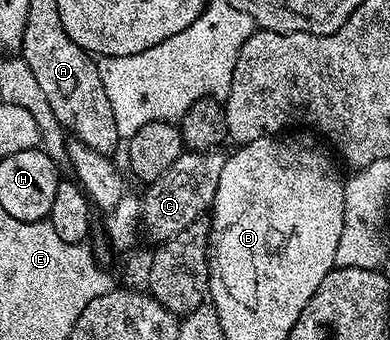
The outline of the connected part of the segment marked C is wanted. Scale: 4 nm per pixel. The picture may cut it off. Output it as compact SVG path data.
M220 150L185 152L174 164L142 194L142 226L155 240L163 240L178 232L195 227L201 221L200 213L211 211L212 200L218 188L218 176L222 176L225 155Z

